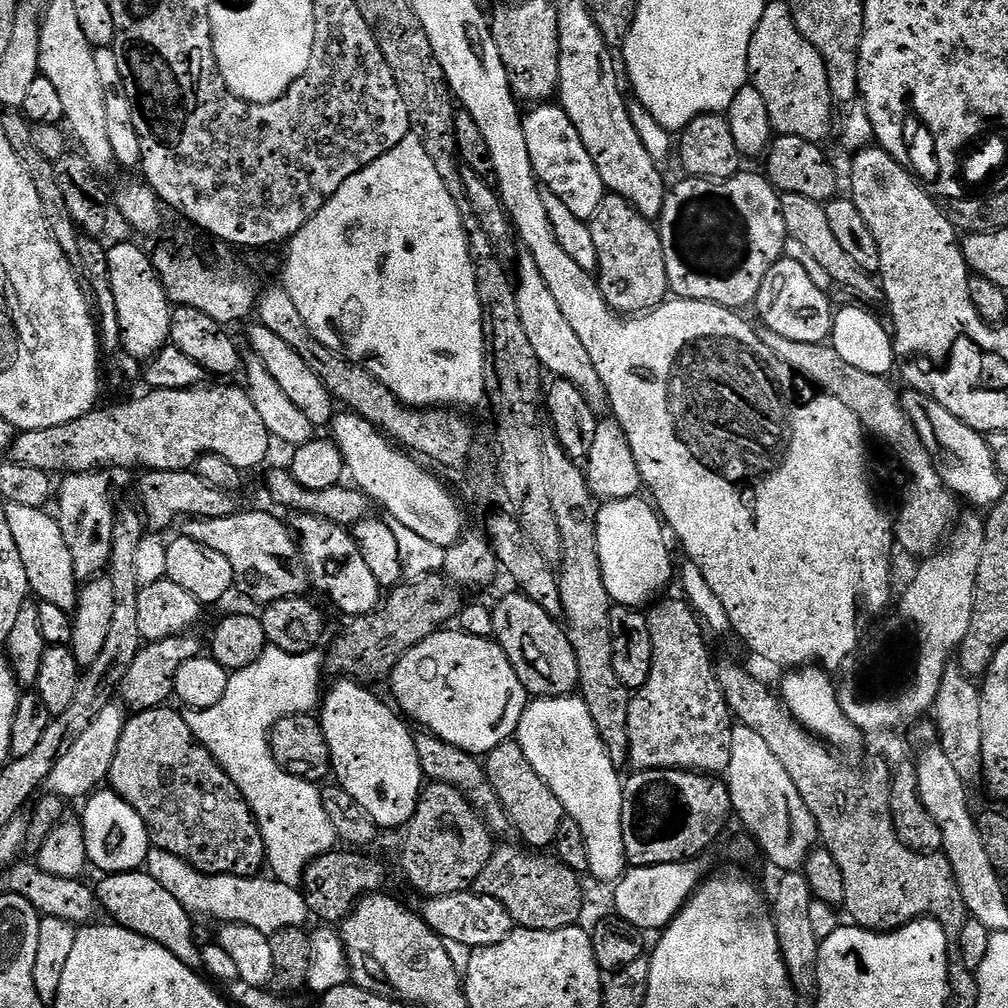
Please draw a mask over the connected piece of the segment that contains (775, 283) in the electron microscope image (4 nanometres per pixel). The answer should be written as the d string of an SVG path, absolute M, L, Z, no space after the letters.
M781 258L770 266L770 274L756 295L754 308L760 311L764 319L763 327L774 331L793 342L823 344L831 337L834 307L828 301L829 293L825 289L814 286L810 274L798 262Z

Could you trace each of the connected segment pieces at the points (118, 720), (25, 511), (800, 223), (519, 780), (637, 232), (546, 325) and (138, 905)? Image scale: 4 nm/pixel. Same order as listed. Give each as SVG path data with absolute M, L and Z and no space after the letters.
M119 703L108 704L106 710L102 710L102 714L98 714L98 718L94 718L94 722L90 722L90 727L82 733L82 738L78 738L78 742L74 742L74 746L70 746L67 752L62 753L50 778L46 781L47 787L52 787L49 789L55 795L68 802L87 798L97 791L103 785L100 783L104 779L105 783L113 771L116 763L116 751L124 739L125 719L125 709Z
M8 504L6 520L10 522L10 530L14 534L14 542L18 546L18 552L22 554L22 566L26 566L26 578L28 579L29 589L43 603L62 606L62 610L72 614L77 609L78 593L78 579L74 570L74 558L71 556L70 546L66 544L66 538L63 537L59 519L53 513L51 516L50 513L51 511L35 508L34 506Z
M785 192L780 197L780 209L789 237L802 242L802 247L818 261L818 266L822 266L822 270L830 274L833 285L841 284L842 287L849 288L854 295L861 296L865 300L861 301L868 306L884 300L881 281L875 275L864 272L858 266L858 262L854 262L854 258L850 258L846 250L842 250L838 238L834 238L834 233L830 231L830 221L826 219L826 210L821 201L802 198L802 194Z
M515 739L499 744L493 752L487 753L486 771L488 780L506 810L511 827L517 828L521 838L525 840L521 841L532 850L551 849L558 838L558 826L562 826L566 813L554 790L550 790L550 786L542 782L542 778L538 778L534 766L526 762L526 754L522 754Z
M605 195L602 206L590 221L594 246L598 250L600 293L615 312L643 314L669 299L666 258L657 225L647 220L629 200Z
M524 252L517 257L516 266L518 266L518 274L516 273L514 283L518 312L521 315L522 326L525 327L526 338L529 339L530 346L537 354L541 367L557 379L574 382L579 389L582 389L587 404L597 416L607 415L610 409L606 388L598 377L598 372L594 367L594 362L590 359L590 354L586 351L586 346L582 345L578 334L571 329L570 322L563 317L562 310L559 309L554 294L546 285L546 280L543 278L536 260L532 255Z
M137 870L134 872L114 872L104 874L99 877L100 881L95 881L94 891L101 909L104 908L109 912L111 919L120 927L130 930L134 934L142 934L146 938L150 938L154 942L158 942L166 950L170 950L170 954L174 954L178 958L178 962L182 962L186 967L196 970L202 964L202 948L198 943L196 945L196 936L192 933L192 921L194 916L184 908L183 903L174 898L174 894L166 890L161 883L156 882L147 870Z

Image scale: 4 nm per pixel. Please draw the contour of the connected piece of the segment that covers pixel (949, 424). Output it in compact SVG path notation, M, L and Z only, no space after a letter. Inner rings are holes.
M905 391L902 401L905 414L917 428L924 448L938 465L941 480L949 491L957 497L965 496L966 499L973 500L978 507L984 508L980 510L991 509L993 504L998 503L1006 494L1006 480L1000 475L987 439L970 426L966 426L966 422L954 418L954 414L946 410L946 406L942 406L925 392Z

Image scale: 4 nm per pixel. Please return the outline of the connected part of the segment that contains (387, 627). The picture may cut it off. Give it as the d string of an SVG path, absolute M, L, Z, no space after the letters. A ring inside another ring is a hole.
M424 576L421 580L401 583L387 593L386 599L370 614L347 621L344 633L326 649L326 668L336 678L372 682L391 677L396 664L418 642L430 638L457 619L466 604L465 593L447 576Z

